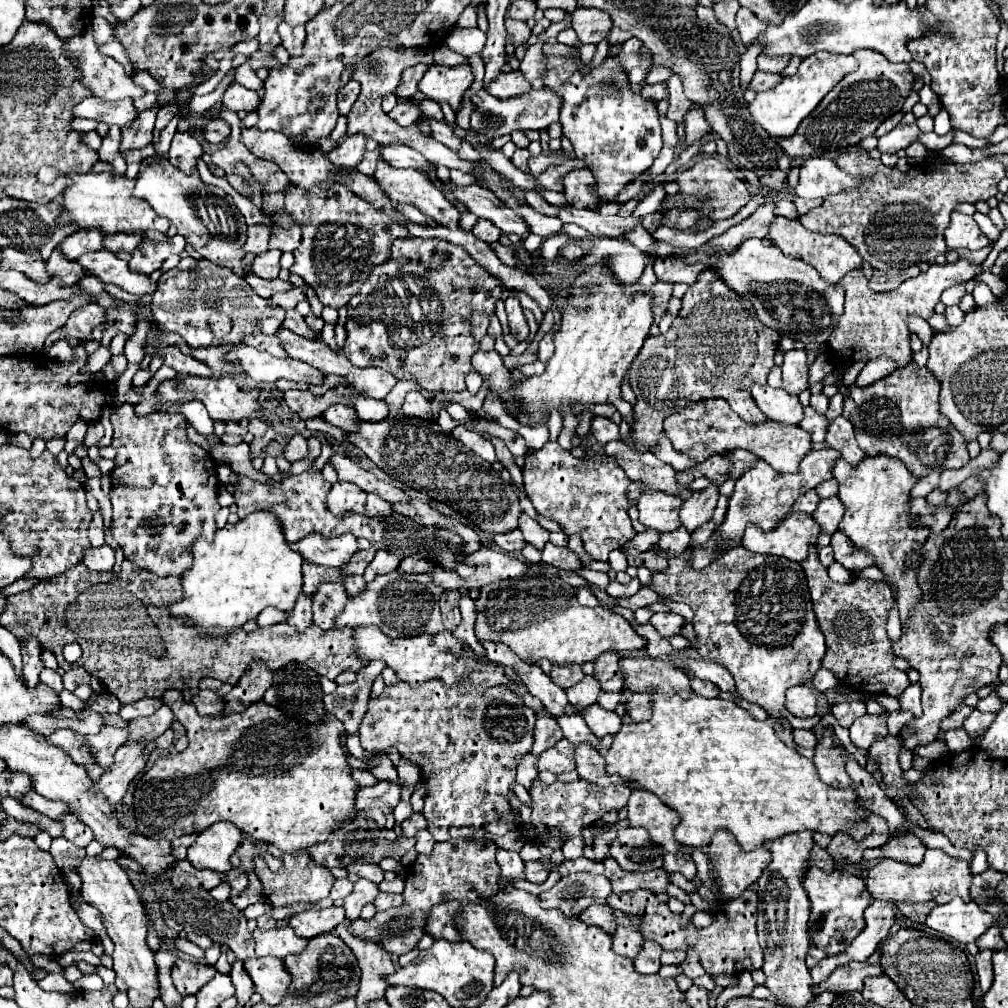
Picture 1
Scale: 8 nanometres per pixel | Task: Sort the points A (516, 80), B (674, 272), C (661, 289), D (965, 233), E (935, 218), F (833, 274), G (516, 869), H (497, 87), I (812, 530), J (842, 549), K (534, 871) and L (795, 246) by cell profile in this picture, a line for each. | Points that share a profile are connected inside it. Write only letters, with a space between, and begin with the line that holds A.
A H
B
C
D
E
F L
G
I
J
K

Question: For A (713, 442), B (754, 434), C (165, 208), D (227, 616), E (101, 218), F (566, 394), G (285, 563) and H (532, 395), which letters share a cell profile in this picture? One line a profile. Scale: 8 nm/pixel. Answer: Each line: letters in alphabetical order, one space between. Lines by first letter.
A B
C
D G
E
F H

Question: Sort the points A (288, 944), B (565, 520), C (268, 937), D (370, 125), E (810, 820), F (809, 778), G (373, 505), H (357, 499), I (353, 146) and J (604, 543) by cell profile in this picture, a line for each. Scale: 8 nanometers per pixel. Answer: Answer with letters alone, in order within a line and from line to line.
A C
B J
D
E F
G
H
I

